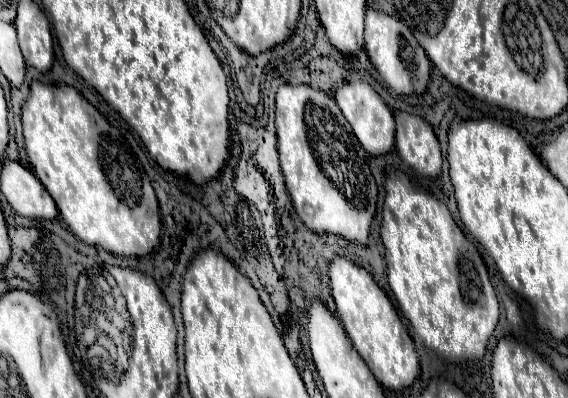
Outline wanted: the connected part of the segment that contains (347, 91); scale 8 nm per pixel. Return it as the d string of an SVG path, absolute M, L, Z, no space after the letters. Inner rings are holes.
M362 80L352 82L352 84L342 84L334 92L334 98L336 98L342 114L350 122L360 146L370 156L382 156L382 154L388 154L394 148L394 116L370 84L366 84Z

